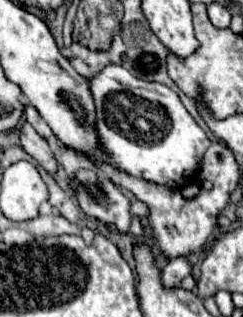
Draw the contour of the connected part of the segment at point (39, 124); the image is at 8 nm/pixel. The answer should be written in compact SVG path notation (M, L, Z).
M26 103L24 105L26 107L26 111L24 111L24 115L26 115L26 121L38 131L38 135L42 135L44 139L50 139L52 137L52 131L50 131L50 127L48 127L48 123L38 115L38 111L30 105L30 103Z

